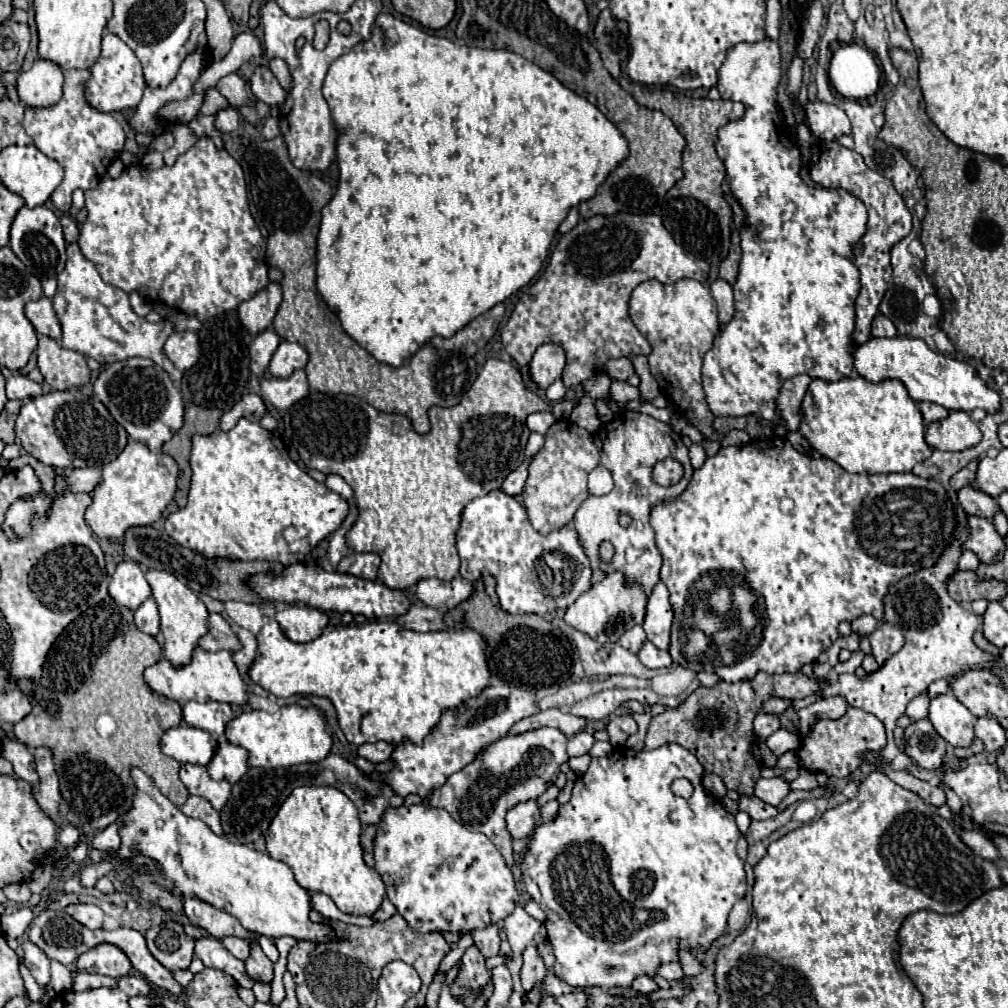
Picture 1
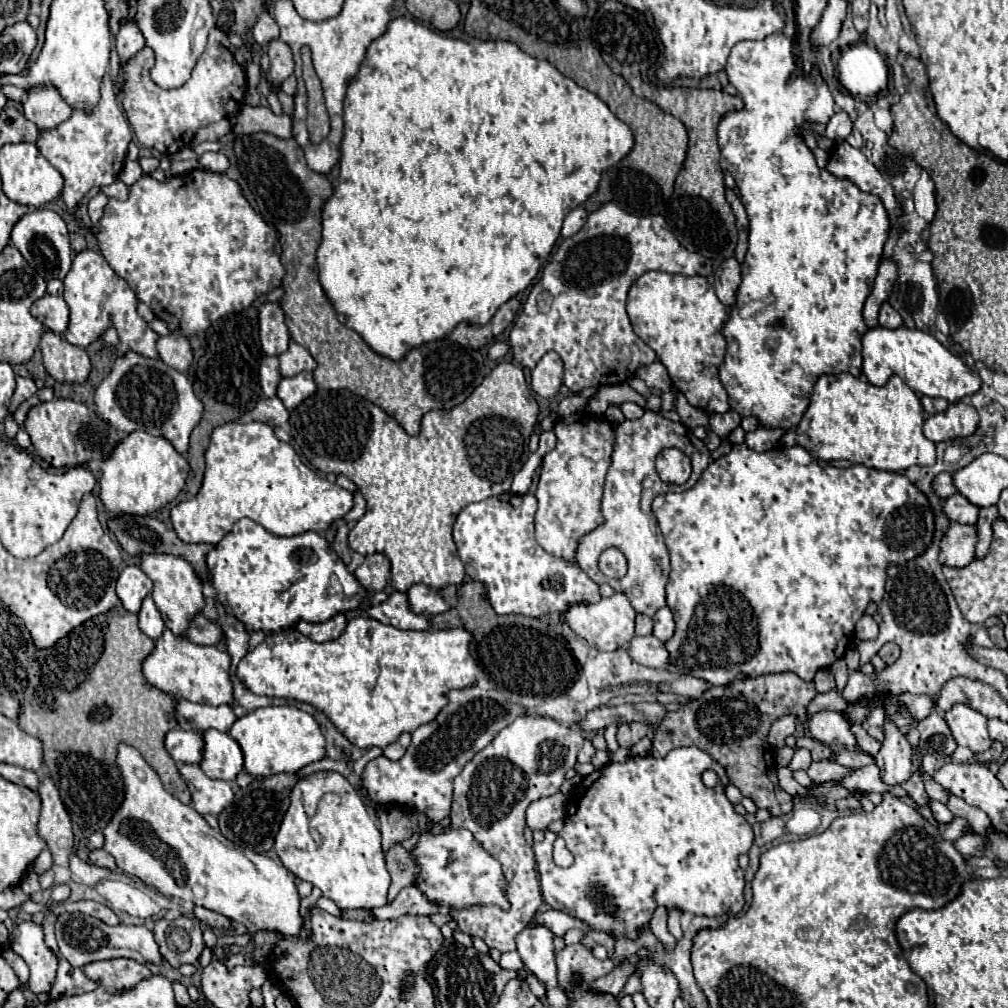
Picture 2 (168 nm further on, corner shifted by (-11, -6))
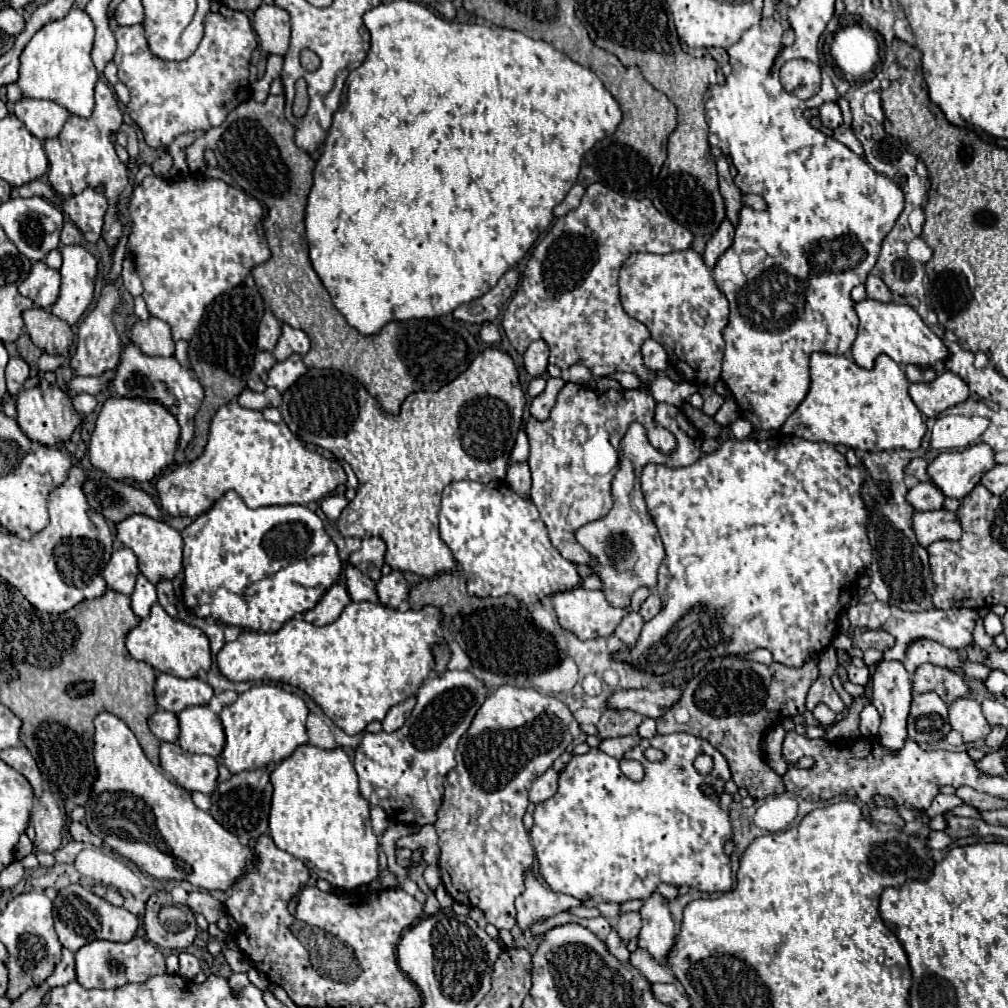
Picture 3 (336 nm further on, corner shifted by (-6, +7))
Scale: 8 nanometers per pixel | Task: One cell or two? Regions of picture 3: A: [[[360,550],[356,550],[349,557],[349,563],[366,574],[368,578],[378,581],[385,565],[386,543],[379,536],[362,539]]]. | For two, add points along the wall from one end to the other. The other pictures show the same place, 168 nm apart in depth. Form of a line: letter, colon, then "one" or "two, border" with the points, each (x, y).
A: one

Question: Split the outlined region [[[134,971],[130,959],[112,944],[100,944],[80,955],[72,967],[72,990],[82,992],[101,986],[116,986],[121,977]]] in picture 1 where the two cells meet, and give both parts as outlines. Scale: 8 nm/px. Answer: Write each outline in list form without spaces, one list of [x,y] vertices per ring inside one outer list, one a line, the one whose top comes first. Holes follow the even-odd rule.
[[[100,944],[80,955],[74,967],[88,973],[98,973],[119,980],[134,971],[130,959],[112,944]]]
[[[72,967],[72,975],[74,984],[72,990],[82,992],[89,989],[97,989],[101,986],[116,986],[117,980],[107,975],[100,975],[98,973],[88,973],[87,971],[80,971]]]

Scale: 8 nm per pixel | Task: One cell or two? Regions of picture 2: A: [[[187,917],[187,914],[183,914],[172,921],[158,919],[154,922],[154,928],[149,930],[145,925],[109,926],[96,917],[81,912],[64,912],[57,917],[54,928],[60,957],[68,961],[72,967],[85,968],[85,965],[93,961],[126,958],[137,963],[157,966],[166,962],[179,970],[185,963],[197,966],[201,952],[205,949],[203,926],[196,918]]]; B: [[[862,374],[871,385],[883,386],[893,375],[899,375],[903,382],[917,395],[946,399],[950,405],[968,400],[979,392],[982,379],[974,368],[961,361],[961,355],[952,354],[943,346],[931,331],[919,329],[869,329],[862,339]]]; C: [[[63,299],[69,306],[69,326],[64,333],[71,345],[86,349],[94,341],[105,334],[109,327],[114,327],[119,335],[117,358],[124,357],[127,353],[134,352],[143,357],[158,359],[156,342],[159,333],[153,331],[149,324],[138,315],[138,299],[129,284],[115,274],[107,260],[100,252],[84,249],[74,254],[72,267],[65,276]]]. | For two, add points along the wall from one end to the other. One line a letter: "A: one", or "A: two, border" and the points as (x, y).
A: two, border (152, 930), (154, 941), (164, 961)
B: one
C: one

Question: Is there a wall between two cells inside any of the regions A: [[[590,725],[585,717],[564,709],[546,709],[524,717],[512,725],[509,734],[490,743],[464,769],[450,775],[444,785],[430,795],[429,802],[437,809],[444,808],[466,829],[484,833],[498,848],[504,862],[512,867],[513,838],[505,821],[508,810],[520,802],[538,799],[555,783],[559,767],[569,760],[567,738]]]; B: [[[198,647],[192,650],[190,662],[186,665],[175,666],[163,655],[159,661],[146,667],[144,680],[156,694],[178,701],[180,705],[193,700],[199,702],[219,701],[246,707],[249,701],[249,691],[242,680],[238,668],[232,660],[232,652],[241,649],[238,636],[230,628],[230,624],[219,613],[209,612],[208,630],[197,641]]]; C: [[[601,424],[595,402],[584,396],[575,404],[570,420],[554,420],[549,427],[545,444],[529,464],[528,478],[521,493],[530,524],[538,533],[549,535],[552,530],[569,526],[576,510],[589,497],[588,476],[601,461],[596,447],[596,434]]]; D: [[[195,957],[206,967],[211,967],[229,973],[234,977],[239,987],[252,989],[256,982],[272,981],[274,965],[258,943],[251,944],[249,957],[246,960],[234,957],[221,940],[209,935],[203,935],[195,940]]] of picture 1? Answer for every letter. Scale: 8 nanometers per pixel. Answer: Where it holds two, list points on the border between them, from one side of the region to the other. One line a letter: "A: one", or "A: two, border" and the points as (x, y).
A: two, border (509, 734), (547, 725), (558, 728), (567, 737)
B: two, border (198, 647), (211, 651), (224, 649), (231, 652)
C: two, border (570, 420), (583, 427), (595, 435)
D: two, border (245, 960), (244, 967), (246, 973), (257, 981)

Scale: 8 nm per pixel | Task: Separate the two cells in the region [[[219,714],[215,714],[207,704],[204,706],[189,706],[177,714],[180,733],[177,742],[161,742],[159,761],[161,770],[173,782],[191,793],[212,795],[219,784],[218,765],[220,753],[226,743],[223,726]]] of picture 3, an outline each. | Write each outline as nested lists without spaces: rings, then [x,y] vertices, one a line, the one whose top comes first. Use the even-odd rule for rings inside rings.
[[[207,704],[182,710],[177,714],[180,727],[177,744],[186,752],[213,756],[218,760],[226,743],[219,716]]]
[[[161,742],[159,761],[161,770],[188,792],[212,795],[219,784],[219,761],[213,756],[186,752],[177,742]]]

